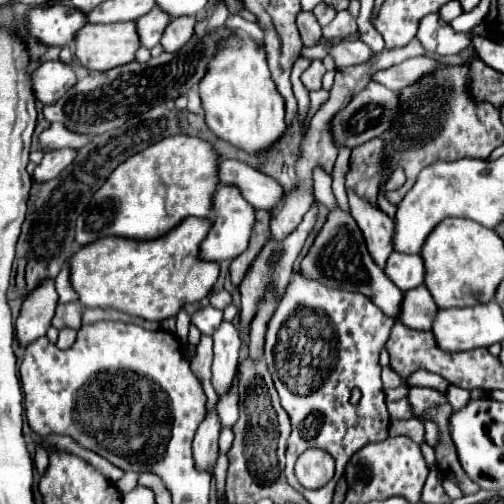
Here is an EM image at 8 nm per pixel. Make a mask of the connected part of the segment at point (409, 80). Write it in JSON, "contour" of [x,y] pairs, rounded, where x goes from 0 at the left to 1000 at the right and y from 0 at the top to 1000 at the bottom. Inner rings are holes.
{"contour":[[[825,111],[813,115],[798,127],[774,131],[766,139],[754,139],[738,151],[738,159],[758,163],[766,175],[774,179],[798,179],[806,171],[817,171],[821,163],[833,163],[833,155],[841,155],[845,147],[857,147],[861,139],[869,139],[877,131],[877,123],[869,123],[865,115],[853,111]]]}

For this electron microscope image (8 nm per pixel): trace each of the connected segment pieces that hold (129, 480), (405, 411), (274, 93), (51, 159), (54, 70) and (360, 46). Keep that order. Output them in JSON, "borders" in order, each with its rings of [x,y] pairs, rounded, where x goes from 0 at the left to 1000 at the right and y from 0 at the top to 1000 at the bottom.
{"borders":[[[[250,937],[250,940],[230,956],[230,968],[234,968],[242,980],[254,980],[262,968],[270,968],[270,952],[274,952],[274,940],[270,940],[270,937]]],[[[806,790],[786,794],[786,798],[770,798],[770,817],[774,817],[774,833],[817,829],[817,810],[813,810],[813,802],[810,802]]],[[[464,75],[464,79],[444,83],[433,95],[433,107],[421,115],[413,143],[397,163],[397,194],[401,194],[409,250],[437,278],[476,294],[488,306],[504,310],[504,306],[520,306],[520,302],[536,298],[567,262],[563,198],[552,187],[552,179],[536,155],[536,139],[528,127],[528,103],[524,103],[524,95],[512,95],[496,75],[480,75],[480,79]]],[[[135,294],[91,302],[87,317],[71,329],[63,353],[71,361],[95,361],[99,353],[111,353],[147,317],[147,310],[151,310],[151,298],[135,298]]],[[[99,119],[79,127],[60,147],[60,167],[67,171],[67,194],[75,194],[83,206],[103,206],[119,198],[139,171],[147,171],[151,147],[139,127],[127,127],[119,119]]],[[[706,79],[706,83],[679,83],[675,91],[659,95],[655,107],[663,111],[671,135],[722,127],[722,123],[730,123],[742,111],[742,103],[714,79]]]]}

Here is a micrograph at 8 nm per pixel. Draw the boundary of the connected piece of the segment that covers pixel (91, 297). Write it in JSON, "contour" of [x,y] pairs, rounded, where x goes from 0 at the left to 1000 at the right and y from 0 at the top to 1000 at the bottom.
{"contour":[[[369,433],[310,476],[278,480],[214,468],[163,488],[139,512],[139,563],[155,583],[155,599],[171,611],[230,611],[258,627],[313,639],[349,627],[365,603],[413,587],[433,556],[433,524],[389,516],[393,488],[409,472],[417,444],[417,437]]]}

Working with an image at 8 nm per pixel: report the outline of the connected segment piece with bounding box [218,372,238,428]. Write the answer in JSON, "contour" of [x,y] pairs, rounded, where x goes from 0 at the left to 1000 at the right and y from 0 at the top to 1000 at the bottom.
{"contour":[[[472,738],[464,746],[464,766],[456,766],[456,782],[433,794],[433,825],[440,833],[440,845],[456,849],[472,833]]]}

